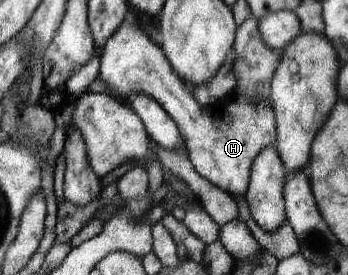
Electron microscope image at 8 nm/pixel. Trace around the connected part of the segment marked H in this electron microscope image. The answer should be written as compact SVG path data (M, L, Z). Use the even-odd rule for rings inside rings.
M131 19L121 22L119 28L107 39L100 53L100 71L98 75L113 91L109 94L115 98L127 97L131 100L135 93L148 94L160 103L174 119L178 129L185 138L185 148L194 169L211 184L228 192L233 198L245 197L249 192L251 167L254 158L265 148L274 147L276 141L276 118L271 104L264 99L255 103L241 91L218 99L214 106L202 106L178 74L172 69L164 50L150 37L148 32Z

